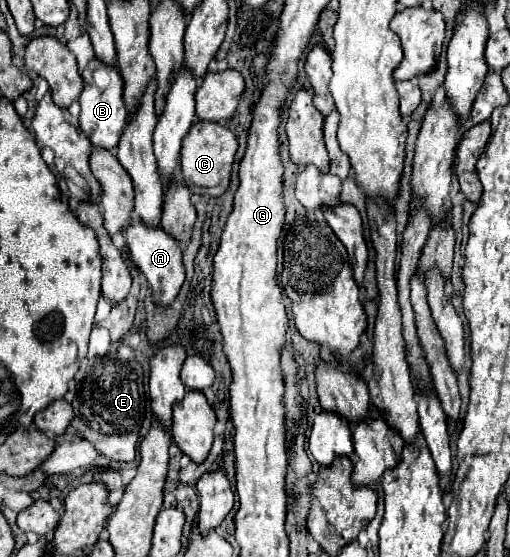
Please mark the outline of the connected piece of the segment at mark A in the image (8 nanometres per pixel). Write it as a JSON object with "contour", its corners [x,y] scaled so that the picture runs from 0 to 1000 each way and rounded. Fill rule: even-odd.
{"contour":[[[265,395],[249,417],[249,438],[253,438],[253,449],[257,449],[257,460],[261,460],[261,470],[269,474],[269,481],[280,488],[280,496],[288,499],[292,506],[292,517],[296,517],[296,535],[304,546],[312,549],[335,549],[363,506],[363,481],[359,481],[359,467],[355,467],[355,442],[331,424],[331,420],[320,420],[316,409],[300,413],[284,402],[276,402],[273,395]]]}

